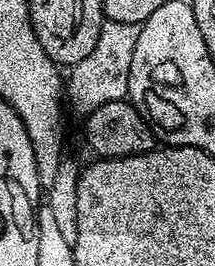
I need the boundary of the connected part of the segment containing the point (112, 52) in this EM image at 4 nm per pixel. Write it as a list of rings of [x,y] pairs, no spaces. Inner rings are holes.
[[[106,19],[92,52],[89,52],[85,60],[79,61],[70,69],[71,76],[67,78],[65,94],[80,116],[91,114],[101,104],[124,101],[128,97],[131,58],[140,30],[141,24],[138,22],[117,22]]]

